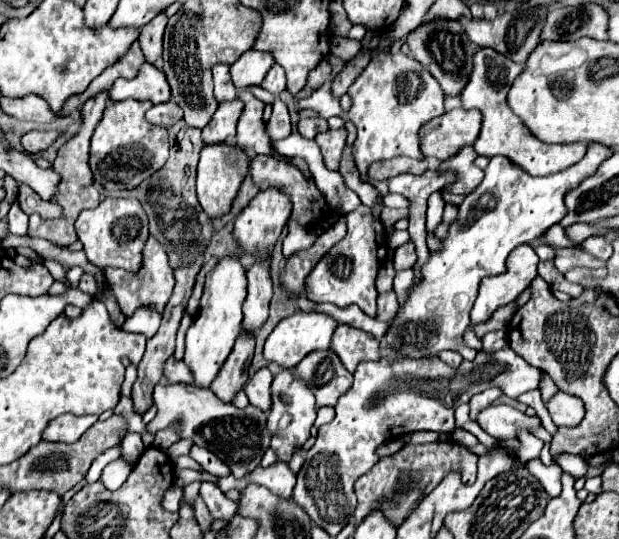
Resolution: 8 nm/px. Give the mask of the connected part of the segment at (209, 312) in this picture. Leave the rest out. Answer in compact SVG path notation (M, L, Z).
M239 256L221 258L217 266L205 278L199 312L187 330L187 348L185 348L183 362L191 368L195 376L195 386L209 388L219 368L227 360L235 344L235 338L241 332L241 320L243 320L241 306L243 306L245 296L247 296L247 276L245 276L245 268Z

